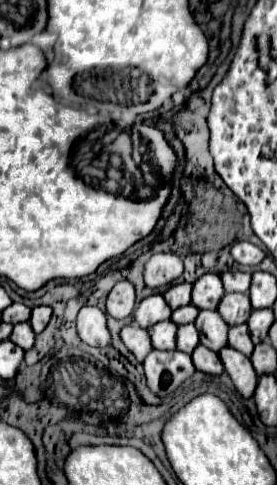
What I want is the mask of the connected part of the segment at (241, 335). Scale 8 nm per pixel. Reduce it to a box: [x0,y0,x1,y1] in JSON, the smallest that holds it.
[228,324,254,356]

